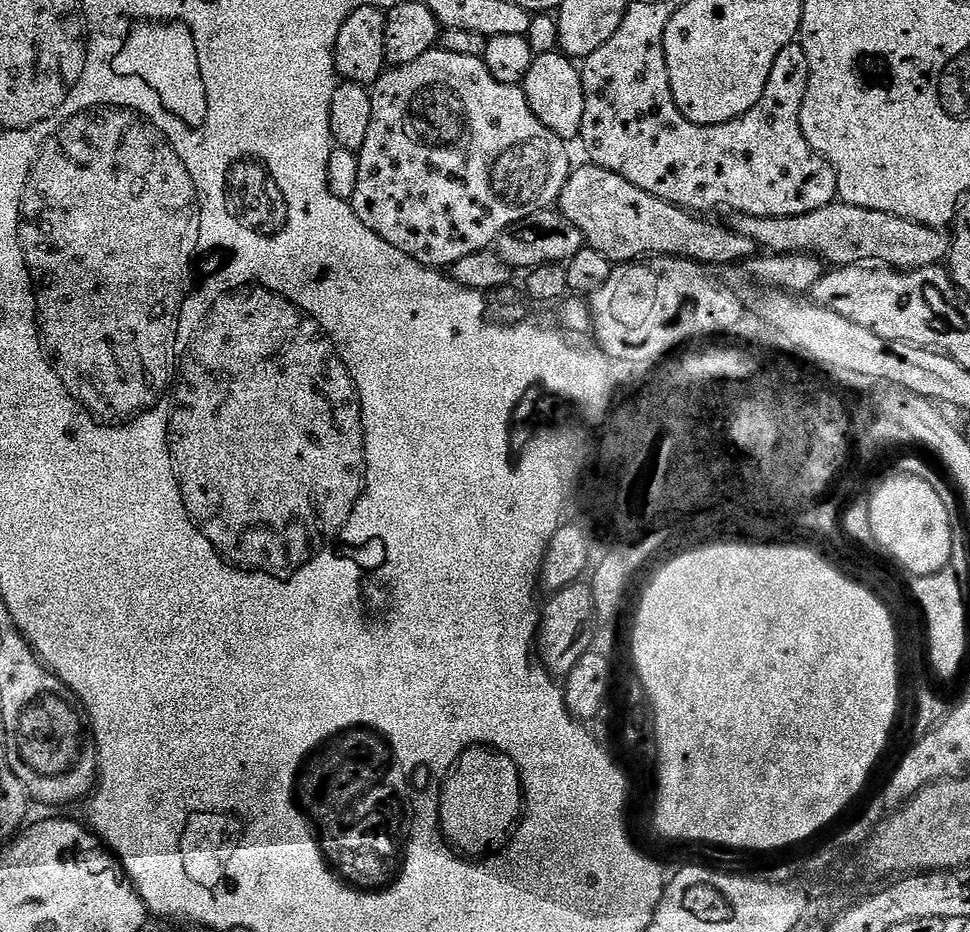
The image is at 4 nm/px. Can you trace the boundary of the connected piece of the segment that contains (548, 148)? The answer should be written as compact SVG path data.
M433 50L422 54L414 62L406 62L389 67L376 83L371 85L372 109L370 110L370 130L366 133L366 142L362 142L359 150L358 184L354 186L354 194L350 201L354 214L362 218L362 226L370 226L378 238L390 242L402 254L408 254L419 264L437 270L447 269L458 262L458 258L466 258L466 254L483 252L495 245L496 239L514 222L539 212L542 208L552 208L560 199L562 186L568 180L570 163L568 164L569 145L555 136L530 110L526 102L523 87L506 82L498 82L493 78L483 59L466 54L450 54L443 50Z

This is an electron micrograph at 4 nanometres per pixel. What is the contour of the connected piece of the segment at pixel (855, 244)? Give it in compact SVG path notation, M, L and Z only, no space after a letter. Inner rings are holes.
M833 202L797 216L755 216L738 212L731 219L732 231L742 234L742 238L750 238L757 249L777 256L814 256L825 265L838 268L864 266L869 262L892 270L935 268L947 261L950 251L947 231L843 202Z

